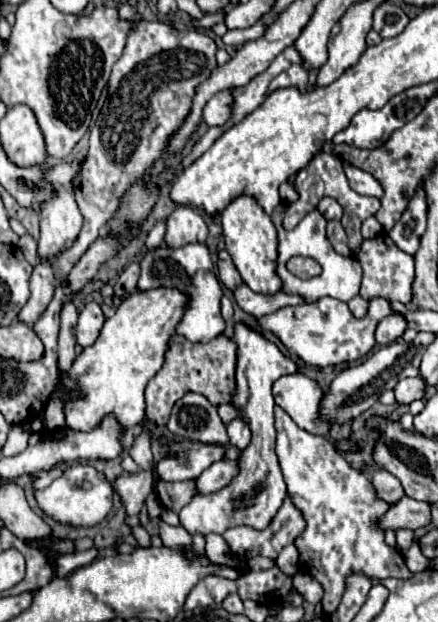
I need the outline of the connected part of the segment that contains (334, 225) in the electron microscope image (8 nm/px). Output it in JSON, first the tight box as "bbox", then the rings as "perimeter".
{"bbox":[328,220,352,256],"perimeter":[[[330,220],[328,222],[328,236],[332,242],[332,248],[342,254],[342,256],[352,256],[352,250],[348,250],[348,238],[346,232],[342,228],[342,224],[338,220]]]}

